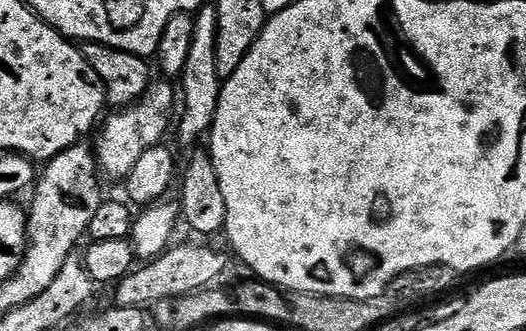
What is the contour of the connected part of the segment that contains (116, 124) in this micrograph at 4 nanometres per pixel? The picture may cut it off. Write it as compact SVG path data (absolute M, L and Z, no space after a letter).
M162 80L152 81L151 85L138 102L131 103L130 106L124 106L116 109L115 114L107 123L102 123L98 131L99 139L93 142L95 152L95 161L98 162L100 171L111 178L125 180L129 172L133 172L133 167L137 165L137 160L141 160L141 155L149 152L149 148L160 145L164 141L163 137L167 134L167 129L172 129L173 115L177 110L177 90L175 90L170 81Z

